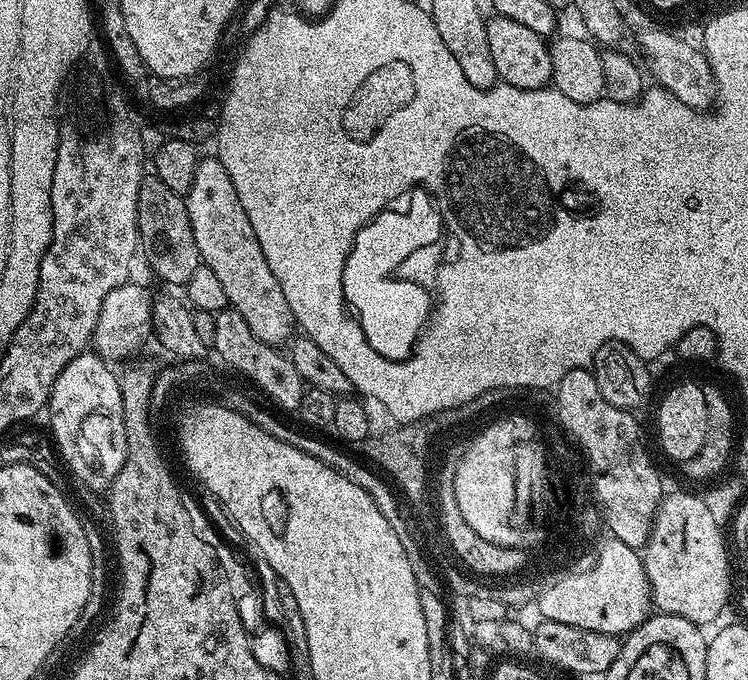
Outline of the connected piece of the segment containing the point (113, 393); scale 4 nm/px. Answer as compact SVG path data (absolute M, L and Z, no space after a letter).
M95 351L81 352L58 374L46 405L47 411L52 411L52 436L69 470L100 494L112 487L128 453L122 390L117 373L108 368L109 361Z

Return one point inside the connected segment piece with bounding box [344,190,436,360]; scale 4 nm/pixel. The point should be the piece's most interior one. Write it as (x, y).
(377, 246)

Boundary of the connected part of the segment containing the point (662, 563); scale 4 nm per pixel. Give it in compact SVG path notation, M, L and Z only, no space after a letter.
M672 492L660 501L656 517L652 519L652 533L642 549L644 573L652 591L652 603L661 613L681 616L690 622L707 626L720 616L720 611L728 604L728 591L732 588L732 576L728 573L728 548L726 536L717 536L717 526L712 518L716 514L706 501L692 492Z

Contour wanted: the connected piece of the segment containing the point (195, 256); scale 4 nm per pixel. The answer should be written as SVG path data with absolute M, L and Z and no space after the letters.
M145 175L138 190L138 226L142 256L148 259L152 272L168 284L187 286L190 274L202 263L198 242L194 242L194 230L190 226L188 201L181 193L170 190L162 178Z

